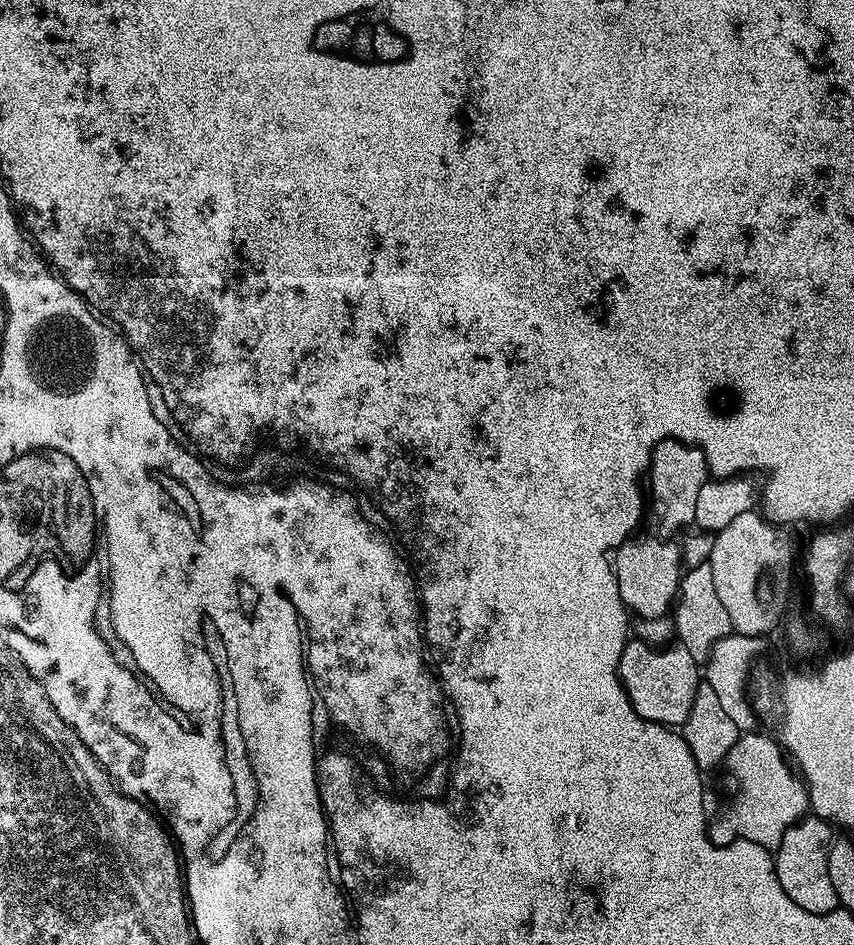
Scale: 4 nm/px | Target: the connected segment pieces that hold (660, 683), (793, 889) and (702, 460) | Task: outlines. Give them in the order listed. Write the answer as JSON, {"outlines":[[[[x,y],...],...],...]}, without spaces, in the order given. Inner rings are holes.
{"outlines":[[[[629,639],[620,659],[620,680],[639,716],[656,724],[680,726],[690,714],[696,688],[702,682],[702,668],[685,648],[651,648],[640,640]]],[[[815,814],[805,815],[793,828],[786,830],[782,842],[774,850],[778,882],[782,882],[782,890],[795,902],[797,908],[807,909],[808,900],[815,911],[837,911],[838,901],[836,891],[830,882],[828,869],[828,854],[834,843],[833,825]]],[[[659,440],[652,448],[652,456],[648,460],[646,492],[652,495],[652,512],[660,519],[659,535],[664,538],[675,537],[679,528],[696,520],[698,493],[702,486],[710,479],[708,473],[709,457],[705,456],[701,448],[694,448],[691,444],[683,444],[680,440]]]]}

